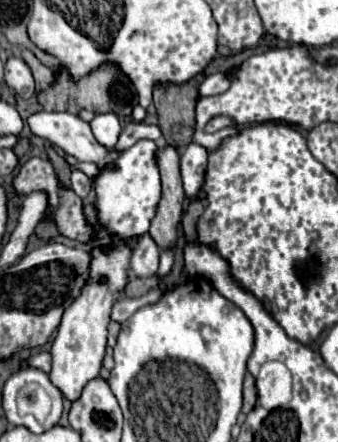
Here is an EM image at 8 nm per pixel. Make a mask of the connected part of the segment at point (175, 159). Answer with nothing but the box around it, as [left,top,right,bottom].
[149,147,183,249]

